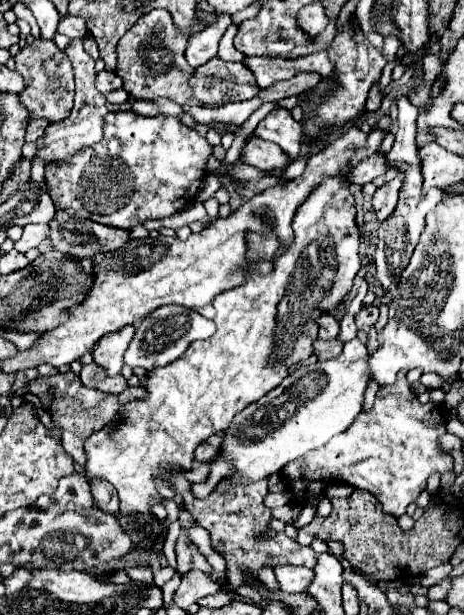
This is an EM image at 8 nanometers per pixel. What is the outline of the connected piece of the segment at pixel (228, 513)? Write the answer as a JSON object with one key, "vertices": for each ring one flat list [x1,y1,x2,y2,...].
{"vertices":[[171,476,164,480,168,481,174,490,184,497,184,507,194,515,198,525,210,531,214,549,224,555,226,565,228,565,228,575,226,575,228,583,224,585,224,591,236,591,246,581,246,573,258,573,262,567,278,567,278,565,314,567,314,561,318,557,316,551,312,547,300,545,296,539,290,539,286,535,276,535,270,541,254,539,254,533,266,531,268,523,272,521,272,511,264,505,264,497,270,493,268,479,250,481,250,483,238,483,238,481,224,479,206,499,198,499,192,493,191,483,181,476]]}

